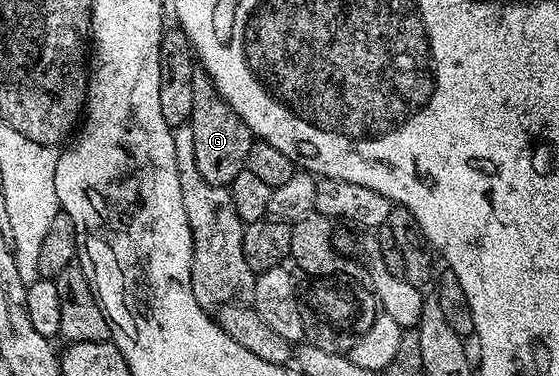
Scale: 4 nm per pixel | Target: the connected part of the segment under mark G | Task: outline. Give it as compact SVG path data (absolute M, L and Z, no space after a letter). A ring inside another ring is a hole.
M200 69L194 70L193 73L191 117L187 125L191 129L191 137L195 137L195 165L203 177L203 181L207 181L211 185L229 187L235 181L235 177L239 177L239 173L246 170L255 136L248 125L227 105L227 101L215 89L215 85L209 80L208 75Z

